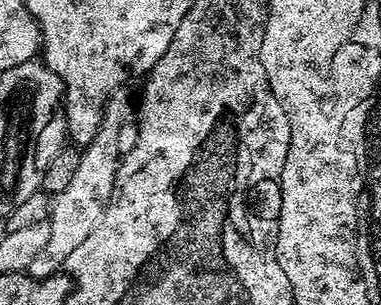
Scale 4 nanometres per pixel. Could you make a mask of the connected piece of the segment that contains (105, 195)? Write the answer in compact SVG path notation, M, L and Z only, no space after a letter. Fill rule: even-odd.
M101 128L94 134L94 138L86 144L80 152L77 173L69 185L60 192L55 193L49 209L49 238L41 253L30 262L27 275L36 280L45 280L47 277L57 275L64 267L65 260L71 251L87 235L92 234L94 227L105 213L106 206L113 196L113 188L116 185L117 166L122 158L118 150L119 130Z

